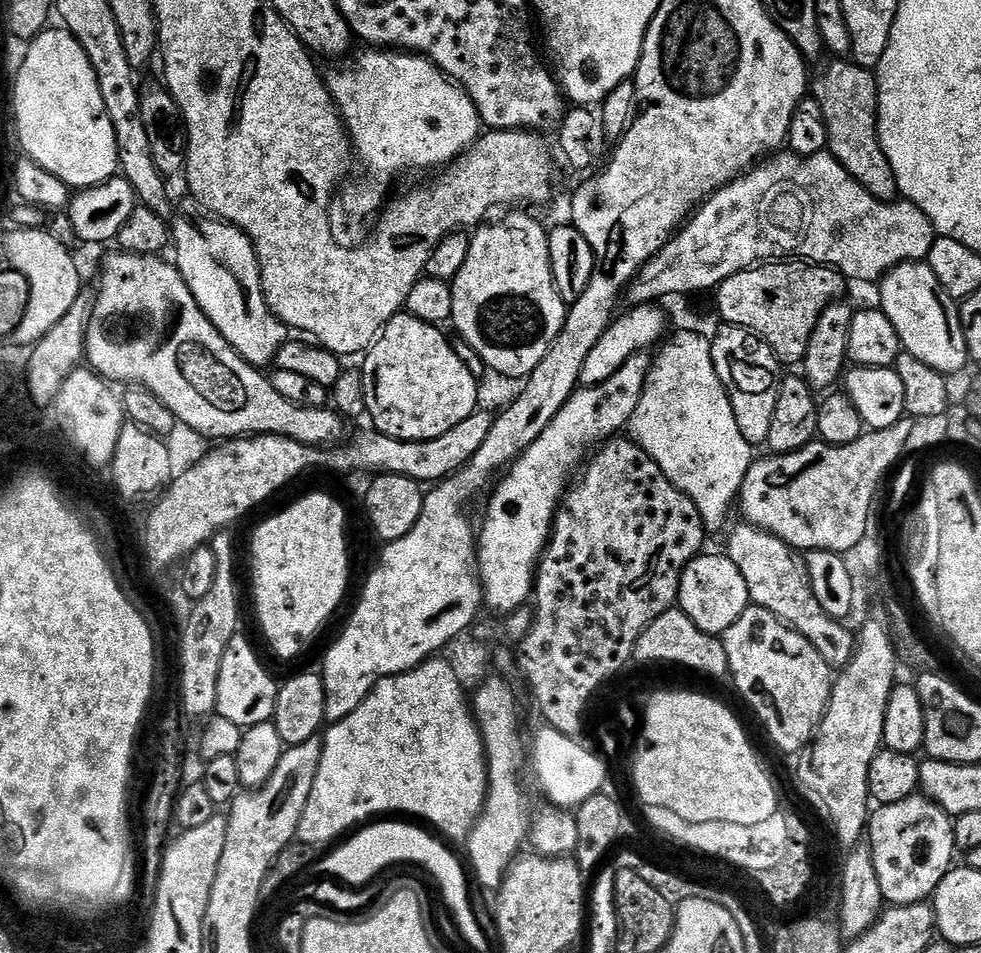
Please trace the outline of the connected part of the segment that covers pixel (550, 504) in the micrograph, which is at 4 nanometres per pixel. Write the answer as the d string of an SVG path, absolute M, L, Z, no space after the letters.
M639 352L626 361L618 374L606 378L606 382L573 392L566 406L554 414L554 422L499 477L494 491L487 497L488 509L484 521L481 524L479 521L476 542L482 600L496 611L493 613L507 614L529 603L540 557L550 543L552 522L574 473L581 467L580 456L587 457L597 446L627 429L634 410L638 410L652 362L648 352Z

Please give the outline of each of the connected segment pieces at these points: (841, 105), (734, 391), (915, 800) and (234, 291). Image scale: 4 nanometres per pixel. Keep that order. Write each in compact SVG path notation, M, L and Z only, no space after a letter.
M834 60L824 74L813 79L812 94L824 114L828 131L827 151L832 159L837 160L874 198L895 201L898 193L894 170L878 138L875 75L854 62Z
M724 326L721 329L717 336L711 337L712 361L714 370L730 398L734 422L738 422L738 430L742 430L742 438L746 438L748 444L767 445L770 422L774 418L774 406L778 400L782 379L782 365L772 353L771 346L756 333L735 326Z
M923 794L911 796L902 802L877 807L868 821L866 843L872 850L874 874L878 874L878 886L882 886L885 901L892 906L925 903L935 894L938 882L942 882L944 875L953 867L952 855L957 855L958 852L954 842L953 817L947 816L935 802Z
M219 218L208 220L180 220L170 228L170 240L176 244L176 269L182 274L186 286L194 294L198 306L206 314L206 318L226 338L226 342L254 368L263 369L264 364L271 365L276 359L278 350L290 339L290 329L281 322L268 308L264 301L264 287L260 281L260 263L256 257L254 246L248 241L248 235L239 232L233 224Z

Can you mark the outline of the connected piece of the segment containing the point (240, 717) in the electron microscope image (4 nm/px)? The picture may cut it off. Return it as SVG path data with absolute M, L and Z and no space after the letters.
M244 634L230 638L230 646L226 646L226 654L222 654L222 670L218 674L216 712L222 718L230 718L230 722L241 730L258 726L275 717L277 691L277 681L272 681L271 674L264 669L263 662L256 657L251 642Z

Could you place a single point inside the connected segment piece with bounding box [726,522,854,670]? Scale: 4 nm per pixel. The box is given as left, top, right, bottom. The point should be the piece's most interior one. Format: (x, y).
(776, 576)

